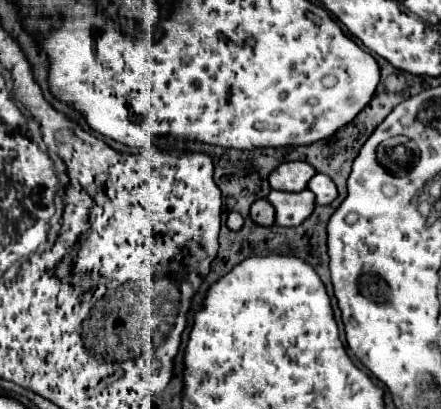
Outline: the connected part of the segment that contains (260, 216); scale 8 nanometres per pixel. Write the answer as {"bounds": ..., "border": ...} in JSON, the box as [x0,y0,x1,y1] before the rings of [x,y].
{"bounds":[250,199,274,227],"border":[[[258,199],[250,209],[250,217],[254,223],[258,223],[262,227],[272,227],[274,225],[274,207],[266,199]]]}

